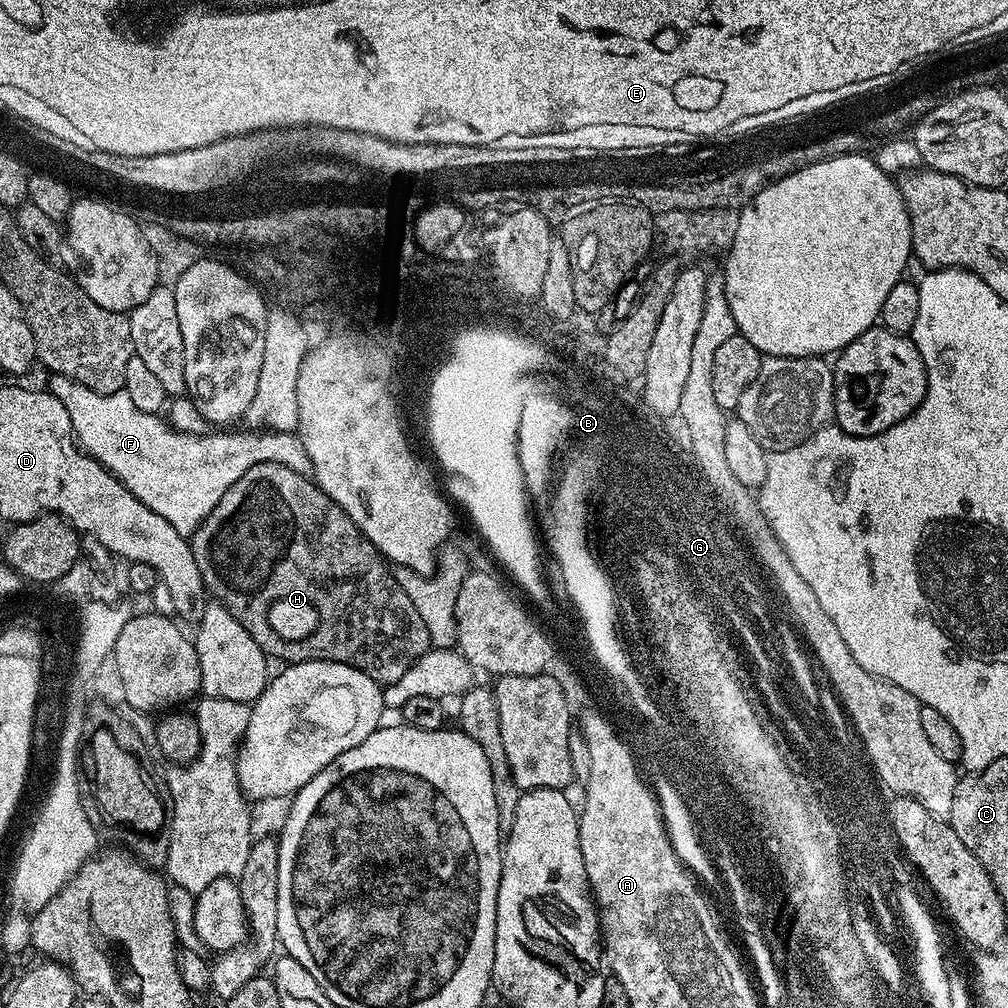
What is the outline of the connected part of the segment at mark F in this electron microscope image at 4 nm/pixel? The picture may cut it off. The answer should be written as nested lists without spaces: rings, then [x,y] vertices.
[[[52,374],[47,378],[47,391],[52,392],[58,402],[66,406],[66,414],[70,414],[76,443],[117,476],[126,490],[142,501],[153,516],[166,518],[172,532],[184,536],[180,538],[191,537],[210,510],[218,506],[222,494],[226,494],[246,470],[262,462],[278,462],[295,472],[308,474],[312,471],[306,450],[295,431],[224,430],[221,436],[179,432],[157,413],[138,410],[130,394],[123,390],[98,394],[90,390],[90,386],[82,386],[65,376]]]

